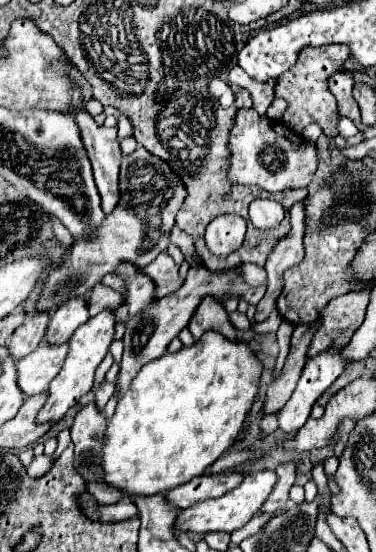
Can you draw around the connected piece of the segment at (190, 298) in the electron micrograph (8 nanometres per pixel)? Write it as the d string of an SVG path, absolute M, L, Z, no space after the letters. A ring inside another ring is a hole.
M191 267L189 275L187 275L187 281L175 293L159 299L159 303L155 307L151 307L147 311L141 311L135 317L127 317L127 309L123 305L117 307L115 309L117 321L127 321L127 329L125 329L125 337L123 337L125 351L123 351L123 361L121 361L121 369L119 369L119 377L117 377L117 397L119 399L123 397L123 393L131 385L133 377L137 375L139 367L143 367L143 363L147 363L147 361L151 361L155 357L161 357L167 351L167 345L171 343L171 339L175 339L179 335L179 331L189 323L189 319L191 319L191 315L195 311L195 305L203 299L203 295L215 295L217 299L243 295L244 300L256 305L266 292L265 286L245 293L247 289L249 287L233 271L217 275L217 273L211 273L205 267Z

